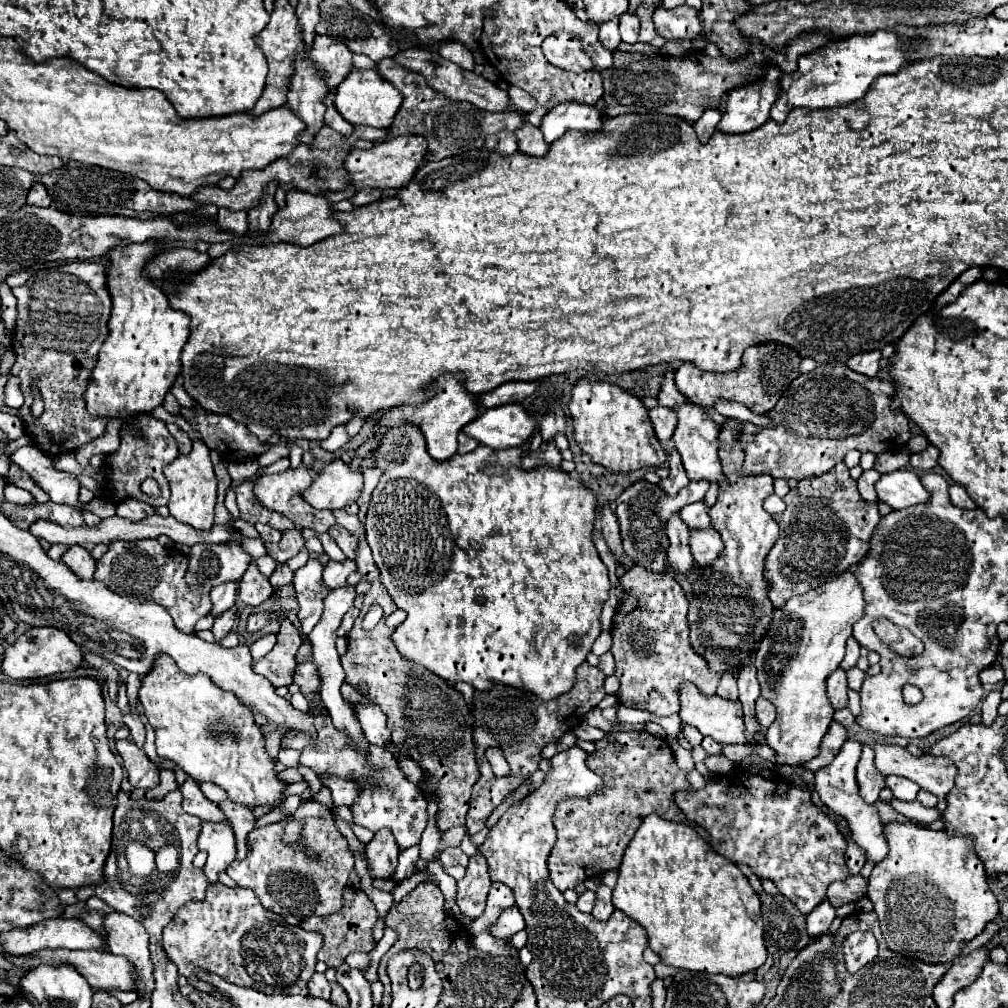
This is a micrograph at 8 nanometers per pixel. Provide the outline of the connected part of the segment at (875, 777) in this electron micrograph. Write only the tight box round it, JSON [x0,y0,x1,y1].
[856,744,886,804]

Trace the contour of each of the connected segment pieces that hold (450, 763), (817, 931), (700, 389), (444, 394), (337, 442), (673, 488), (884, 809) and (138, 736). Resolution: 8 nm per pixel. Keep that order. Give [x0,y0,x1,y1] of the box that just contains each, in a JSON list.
[[334,510,478,832],[806,900,836,938],[676,342,802,414],[376,374,480,462],[320,426,348,452],[660,450,690,494],[876,802,906,824],[124,708,146,750]]

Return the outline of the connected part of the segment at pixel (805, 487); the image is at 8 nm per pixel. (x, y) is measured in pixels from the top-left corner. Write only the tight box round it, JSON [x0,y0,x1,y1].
[764,462,882,608]

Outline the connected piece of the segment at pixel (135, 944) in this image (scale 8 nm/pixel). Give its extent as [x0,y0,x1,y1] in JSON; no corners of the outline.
[104,912,154,994]

